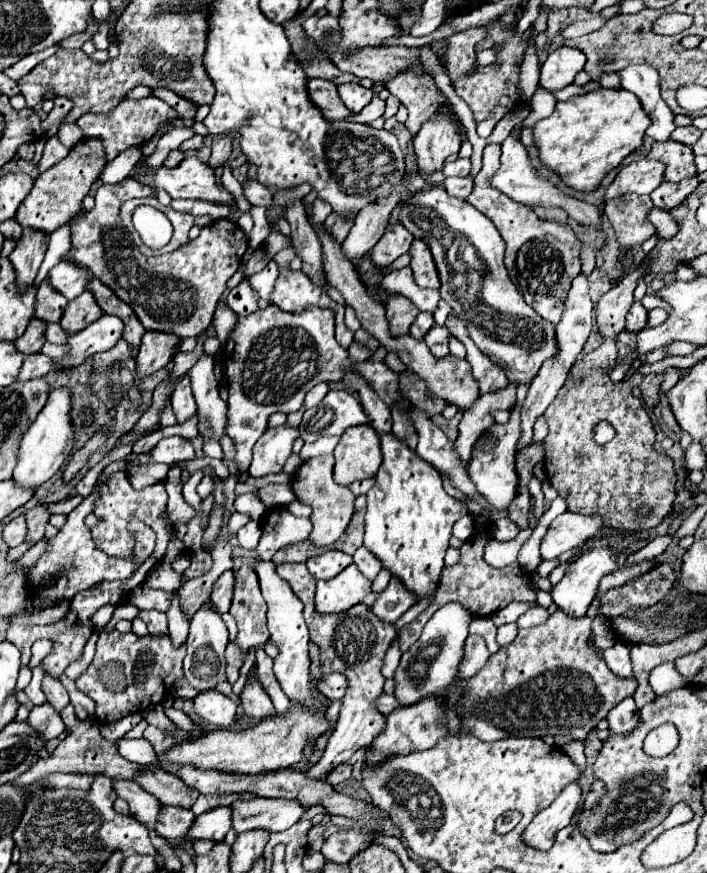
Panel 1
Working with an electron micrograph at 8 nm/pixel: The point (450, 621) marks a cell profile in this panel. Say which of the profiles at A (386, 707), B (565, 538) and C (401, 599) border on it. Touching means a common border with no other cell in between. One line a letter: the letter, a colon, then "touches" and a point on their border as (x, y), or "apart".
A: touches (397, 699)
B: apart
C: apart

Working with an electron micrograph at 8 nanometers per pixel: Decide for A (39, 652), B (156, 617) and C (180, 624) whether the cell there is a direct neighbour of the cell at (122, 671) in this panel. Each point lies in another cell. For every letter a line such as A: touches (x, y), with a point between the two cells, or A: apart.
A: apart
B: touches (157, 634)
C: touches (172, 642)

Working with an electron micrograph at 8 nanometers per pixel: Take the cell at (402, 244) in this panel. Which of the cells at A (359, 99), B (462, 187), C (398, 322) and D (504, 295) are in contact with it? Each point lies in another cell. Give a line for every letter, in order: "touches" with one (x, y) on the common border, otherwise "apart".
A: apart
B: apart
C: apart
D: touches (408, 230)

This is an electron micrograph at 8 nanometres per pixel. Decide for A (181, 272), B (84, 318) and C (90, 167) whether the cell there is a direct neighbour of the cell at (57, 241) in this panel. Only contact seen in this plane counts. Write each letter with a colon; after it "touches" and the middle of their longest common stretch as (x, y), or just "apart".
A: touches (70, 237)
B: apart
C: touches (59, 227)

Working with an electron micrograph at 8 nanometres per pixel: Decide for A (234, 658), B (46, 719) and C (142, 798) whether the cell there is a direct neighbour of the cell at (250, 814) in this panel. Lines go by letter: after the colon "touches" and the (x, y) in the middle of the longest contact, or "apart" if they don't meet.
A: apart
B: apart
C: apart

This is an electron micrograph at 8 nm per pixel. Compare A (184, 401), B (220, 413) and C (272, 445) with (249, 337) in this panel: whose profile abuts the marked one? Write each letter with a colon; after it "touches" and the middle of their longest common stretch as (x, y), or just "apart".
A: apart
B: touches (226, 418)
C: touches (253, 448)

